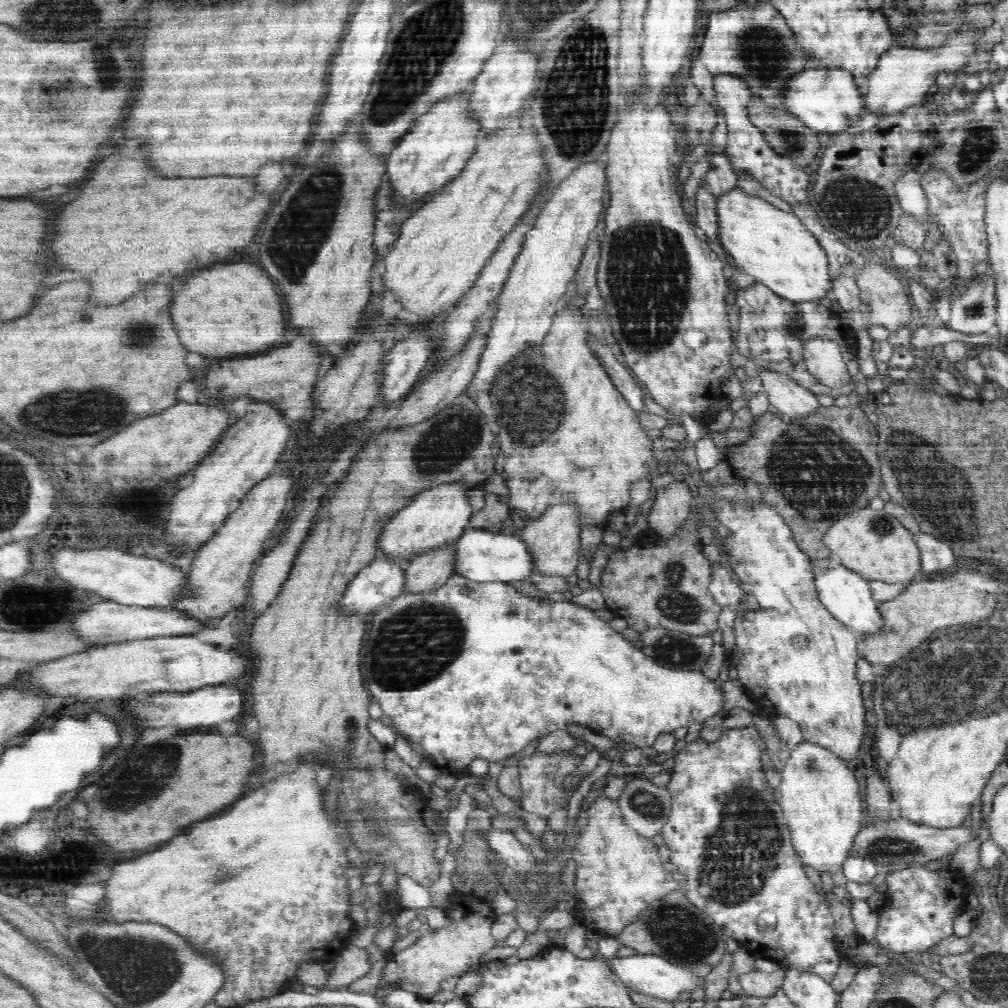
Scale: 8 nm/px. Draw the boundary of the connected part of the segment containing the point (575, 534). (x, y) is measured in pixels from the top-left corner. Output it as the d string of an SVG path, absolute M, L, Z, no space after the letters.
M560 503L545 511L540 518L532 520L521 530L521 537L531 548L535 560L534 572L542 576L572 576L581 558L580 544L580 507L576 503Z

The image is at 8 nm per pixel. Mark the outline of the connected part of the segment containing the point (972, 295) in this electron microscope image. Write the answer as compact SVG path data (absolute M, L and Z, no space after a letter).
M990 270L982 276L982 280L970 284L970 288L951 302L947 327L964 334L990 333L996 322L996 288L990 280Z

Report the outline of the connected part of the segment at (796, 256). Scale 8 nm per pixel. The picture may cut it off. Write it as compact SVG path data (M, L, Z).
M738 187L722 193L716 199L716 212L719 244L727 254L732 256L735 264L743 269L742 272L764 283L778 296L786 296L786 300L794 300L794 302L820 300L820 296L824 296L830 288L833 288L827 252L794 213L786 213L764 199L750 195Z

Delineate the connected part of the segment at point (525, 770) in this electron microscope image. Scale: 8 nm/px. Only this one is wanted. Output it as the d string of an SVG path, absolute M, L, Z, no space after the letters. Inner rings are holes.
M534 751L532 754L520 758L518 770L522 792L517 798L517 804L526 812L538 814L538 816L542 816L545 819L550 818L556 810L567 806L570 798L576 792L578 784L573 786L571 793L566 793L564 791L564 780L579 768L580 760L585 760L585 758L576 754L570 755L555 752L543 754L539 751Z

